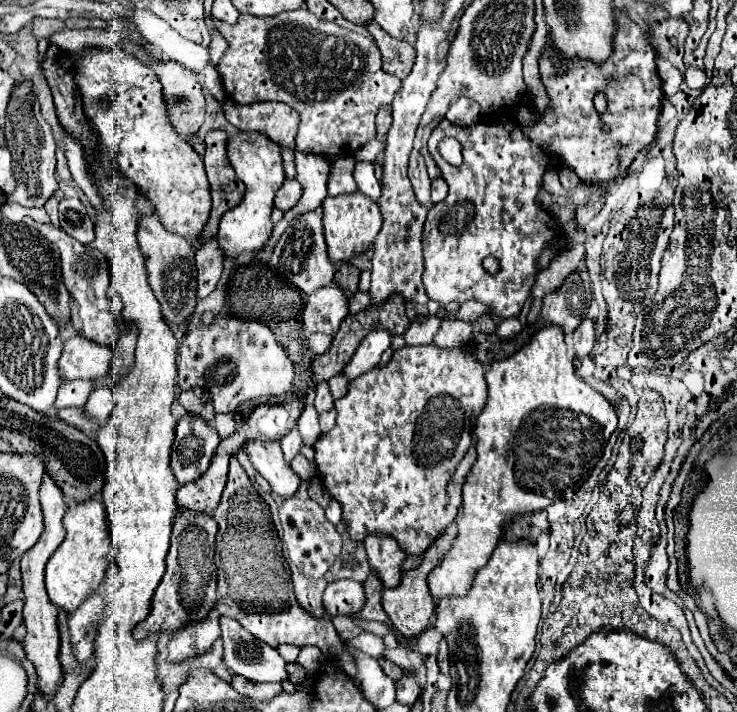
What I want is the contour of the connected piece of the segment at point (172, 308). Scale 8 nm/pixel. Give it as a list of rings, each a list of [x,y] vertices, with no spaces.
[[[156,213],[142,215],[138,219],[138,233],[136,233],[136,237],[138,237],[140,249],[144,251],[146,269],[148,269],[148,283],[150,283],[156,299],[160,301],[162,315],[164,315],[164,319],[172,327],[178,327],[180,323],[186,321],[186,317],[194,311],[194,305],[196,305],[196,265],[192,263],[194,247],[188,241],[180,239],[180,235],[172,235],[172,231],[164,231],[164,223],[160,223],[160,219],[156,219]]]

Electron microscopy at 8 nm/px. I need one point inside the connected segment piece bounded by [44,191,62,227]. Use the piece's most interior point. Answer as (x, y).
(51, 207)

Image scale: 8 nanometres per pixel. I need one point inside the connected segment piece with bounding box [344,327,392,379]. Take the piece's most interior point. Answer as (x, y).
(376, 342)

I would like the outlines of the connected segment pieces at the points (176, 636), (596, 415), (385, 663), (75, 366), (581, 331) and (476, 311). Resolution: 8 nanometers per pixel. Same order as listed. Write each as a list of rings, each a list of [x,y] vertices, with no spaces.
[[[206,617],[200,623],[190,623],[184,629],[172,633],[168,641],[168,661],[184,661],[192,655],[204,653],[220,637],[220,623],[216,617]]]
[[[558,325],[542,327],[526,347],[508,359],[492,363],[490,371],[486,373],[486,383],[488,401],[484,411],[476,417],[474,427],[478,459],[466,475],[462,487],[462,513],[456,517],[458,535],[436,569],[432,569],[428,575],[428,585],[436,607],[442,603],[442,599],[450,599],[450,595],[468,595],[476,569],[486,565],[494,547],[504,535],[504,527],[512,523],[516,515],[542,511],[560,499],[572,499],[592,475],[610,435],[618,427],[616,407],[604,395],[576,377],[576,369],[566,353],[564,331]]]
[[[378,659],[378,663],[380,663],[380,667],[382,667],[382,671],[390,677],[390,679],[394,679],[394,681],[398,681],[398,677],[402,675],[402,669],[398,667],[398,665],[394,665],[392,661],[388,661],[388,659]]]
[[[70,337],[64,343],[60,357],[60,373],[64,379],[92,379],[102,377],[112,359],[110,347],[96,345],[86,337]]]
[[[584,319],[580,323],[580,327],[574,331],[574,349],[576,349],[576,357],[582,359],[586,355],[590,355],[592,347],[594,347],[594,321],[592,319]]]
[[[470,299],[470,301],[464,301],[464,303],[460,305],[460,311],[458,311],[458,313],[454,313],[454,317],[474,323],[474,321],[476,321],[476,319],[478,319],[478,317],[484,313],[484,311],[486,311],[484,303]]]

